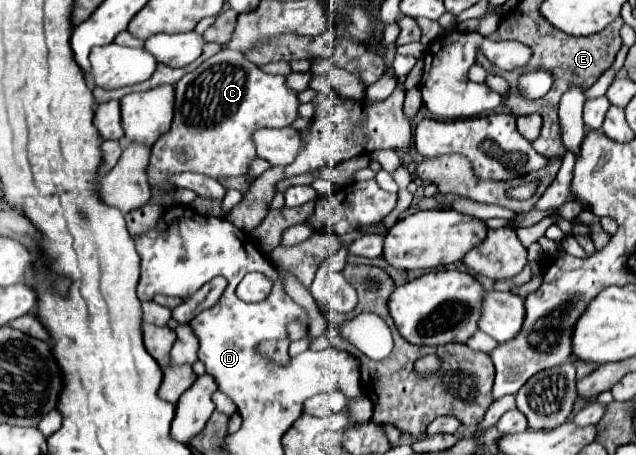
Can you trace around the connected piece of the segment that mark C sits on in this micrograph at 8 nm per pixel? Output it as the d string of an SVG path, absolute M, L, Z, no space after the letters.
M218 51L176 83L174 121L152 147L150 185L168 187L168 177L182 171L204 173L214 179L248 173L250 161L256 159L252 133L262 127L288 127L298 119L298 105L296 91L284 85L282 75L264 73L238 51Z

